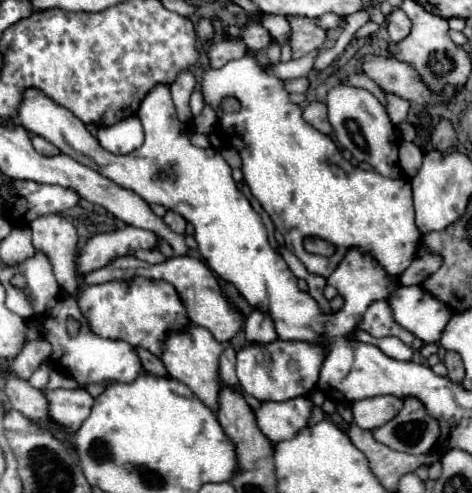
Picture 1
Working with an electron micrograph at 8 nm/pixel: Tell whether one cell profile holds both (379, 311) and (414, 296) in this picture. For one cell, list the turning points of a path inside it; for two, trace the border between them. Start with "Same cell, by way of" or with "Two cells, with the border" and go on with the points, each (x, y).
Two cells, with the border (388, 301), (392, 307), (396, 322), (399, 322), (400, 326), (403, 326), (408, 332), (412, 332), (412, 334), (420, 338), (424, 345)

